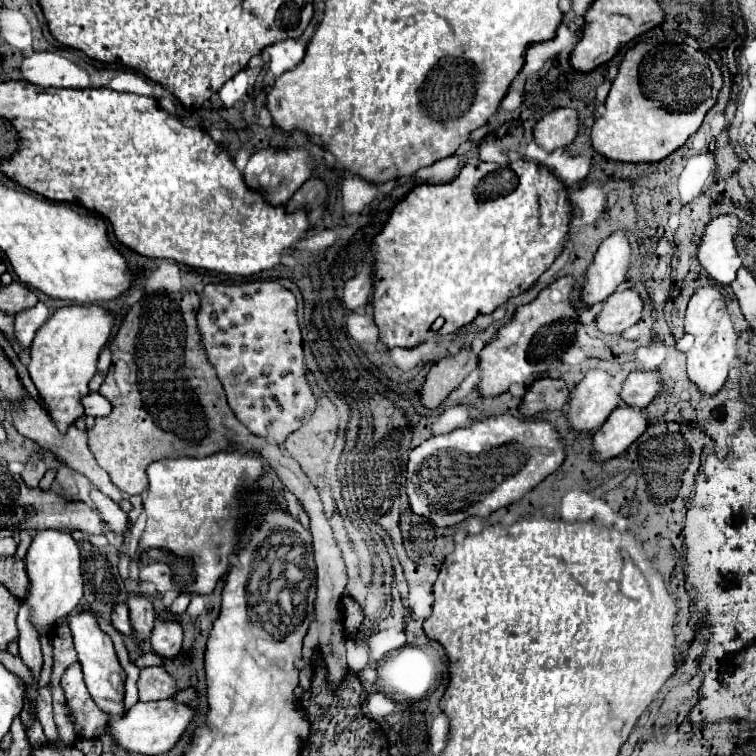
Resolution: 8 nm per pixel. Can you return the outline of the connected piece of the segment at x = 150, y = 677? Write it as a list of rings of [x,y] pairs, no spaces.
[[[146,666],[140,670],[138,678],[138,692],[142,702],[152,700],[176,700],[178,686],[174,676],[170,676],[164,668],[158,666]]]

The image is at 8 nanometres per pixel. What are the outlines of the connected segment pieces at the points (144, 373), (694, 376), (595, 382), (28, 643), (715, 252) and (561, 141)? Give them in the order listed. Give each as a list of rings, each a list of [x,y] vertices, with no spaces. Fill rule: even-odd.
[[[194,290],[150,292],[130,306],[116,338],[110,342],[112,368],[98,390],[112,404],[112,412],[106,418],[96,418],[94,428],[88,430],[90,450],[96,462],[108,472],[110,480],[130,496],[140,494],[148,486],[146,466],[160,458],[204,458],[226,450],[230,442],[262,456],[310,516],[318,582],[316,616],[320,622],[320,650],[328,666],[328,682],[336,686],[346,674],[346,640],[340,598],[348,574],[342,552],[334,540],[328,518],[324,516],[322,500],[300,464],[296,464],[280,446],[270,446],[262,438],[252,436],[228,408],[224,388],[206,360],[196,330],[198,306],[200,296]]]
[[[702,286],[688,302],[686,310],[686,332],[694,336],[694,344],[688,350],[688,376],[700,388],[702,394],[714,394],[726,382],[732,360],[738,356],[740,334],[734,328],[726,300],[716,286]]]
[[[594,368],[584,380],[572,390],[572,400],[568,402],[568,422],[574,432],[594,432],[598,430],[610,414],[602,414],[602,408],[620,406],[620,390],[612,386],[612,376],[606,370]]]
[[[22,604],[16,624],[18,624],[18,644],[20,644],[20,658],[32,668],[34,676],[38,676],[42,666],[42,652],[38,640],[38,628],[30,620],[30,606]]]
[[[732,214],[718,216],[706,226],[698,248],[698,262],[718,284],[732,284],[736,270],[742,266],[738,250],[734,248],[742,226],[744,222]]]
[[[574,108],[552,110],[534,126],[536,144],[548,152],[568,146],[576,136],[578,136],[578,110]]]

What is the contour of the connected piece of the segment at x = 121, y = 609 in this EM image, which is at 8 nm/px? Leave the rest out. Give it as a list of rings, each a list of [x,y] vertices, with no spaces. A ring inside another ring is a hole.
[[[118,604],[114,608],[114,614],[112,614],[112,624],[118,632],[126,634],[126,636],[134,636],[132,632],[132,624],[130,624],[130,612],[128,612],[128,606],[126,604]]]

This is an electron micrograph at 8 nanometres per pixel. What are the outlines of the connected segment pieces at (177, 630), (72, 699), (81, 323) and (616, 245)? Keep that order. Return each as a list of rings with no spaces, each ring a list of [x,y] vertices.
[[[156,616],[154,628],[150,634],[152,648],[164,658],[176,658],[182,650],[182,628],[174,620],[162,620]]]
[[[74,662],[72,666],[66,668],[66,672],[62,674],[60,686],[66,696],[66,706],[72,712],[74,730],[76,730],[78,738],[84,738],[84,740],[98,738],[108,724],[108,714],[104,710],[100,710],[94,704],[94,700],[88,696],[78,662]]]
[[[62,306],[36,332],[30,346],[32,362],[28,372],[60,432],[84,414],[82,398],[88,394],[88,382],[96,374],[98,354],[108,344],[112,326],[114,314],[102,306]]]
[[[616,230],[600,244],[592,266],[588,268],[586,282],[582,286],[582,300],[588,306],[604,302],[622,282],[626,282],[630,262],[632,248],[628,234],[624,230]]]

